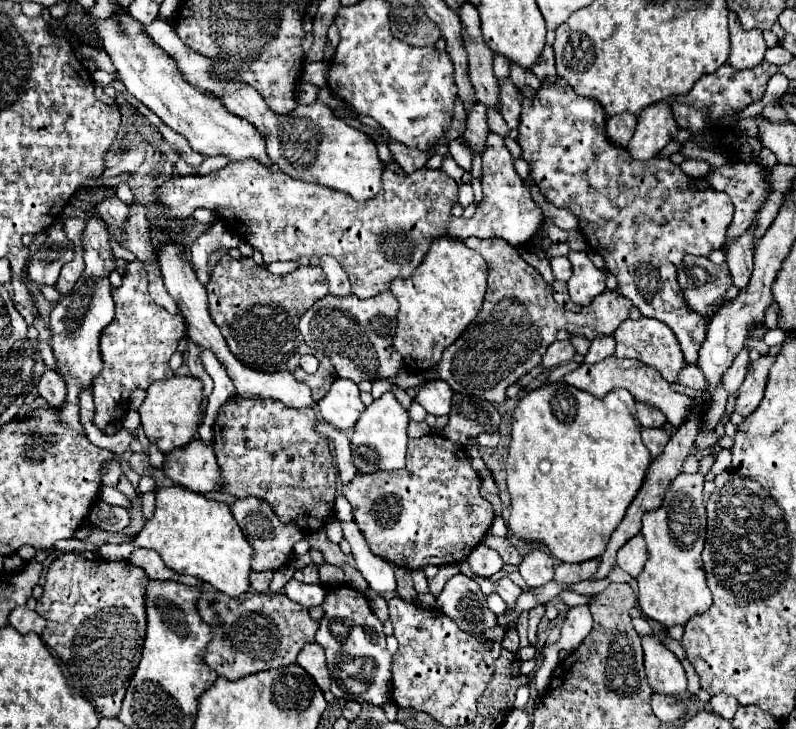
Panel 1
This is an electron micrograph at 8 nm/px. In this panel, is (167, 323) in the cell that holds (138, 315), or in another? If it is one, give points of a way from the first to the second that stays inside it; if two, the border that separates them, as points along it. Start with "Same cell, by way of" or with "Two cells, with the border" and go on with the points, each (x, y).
Same cell, by way of (158, 327)

